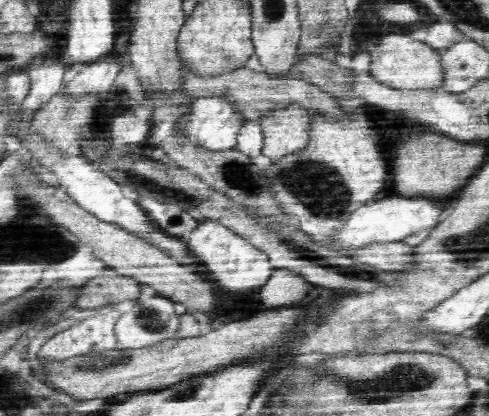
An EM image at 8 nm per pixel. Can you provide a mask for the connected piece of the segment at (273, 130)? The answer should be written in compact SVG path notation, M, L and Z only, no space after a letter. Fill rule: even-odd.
M292 104L267 112L259 120L264 134L262 153L267 158L275 160L275 156L283 156L283 152L291 152L291 148L303 144L303 136L307 136L307 111L299 104Z

